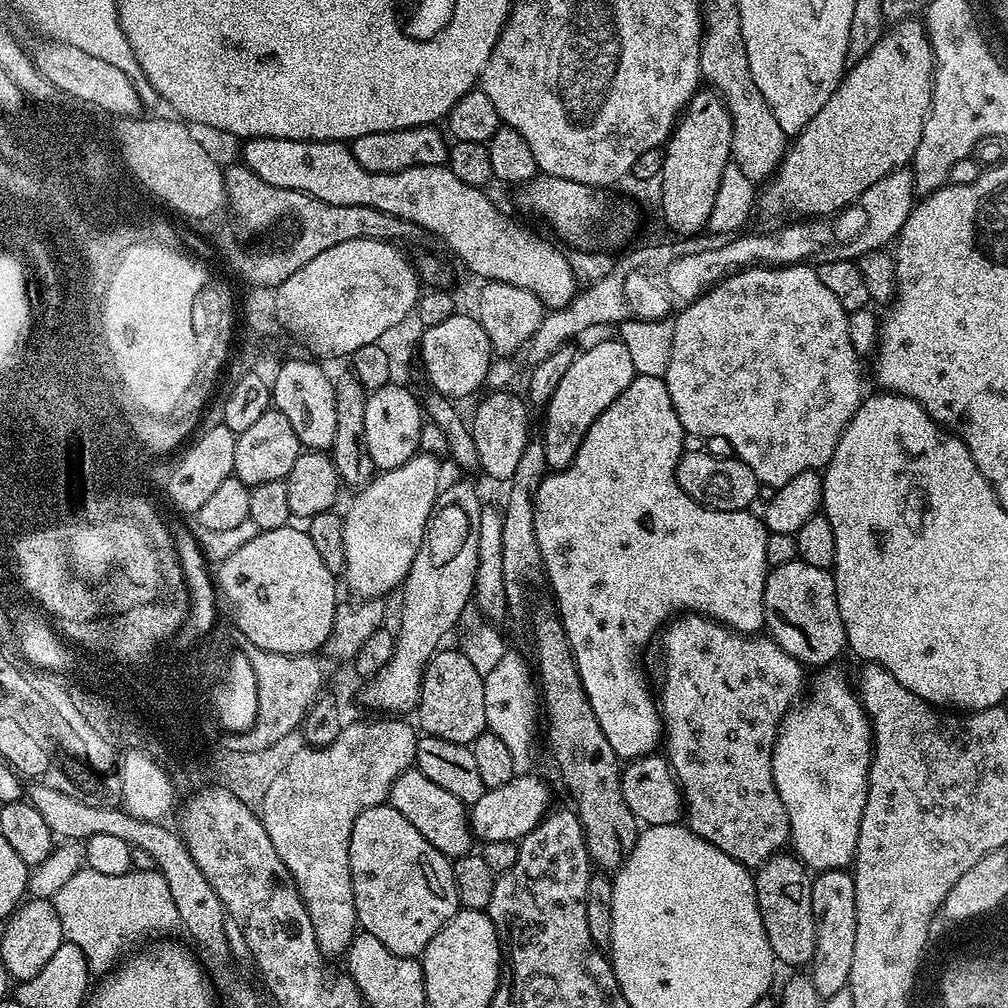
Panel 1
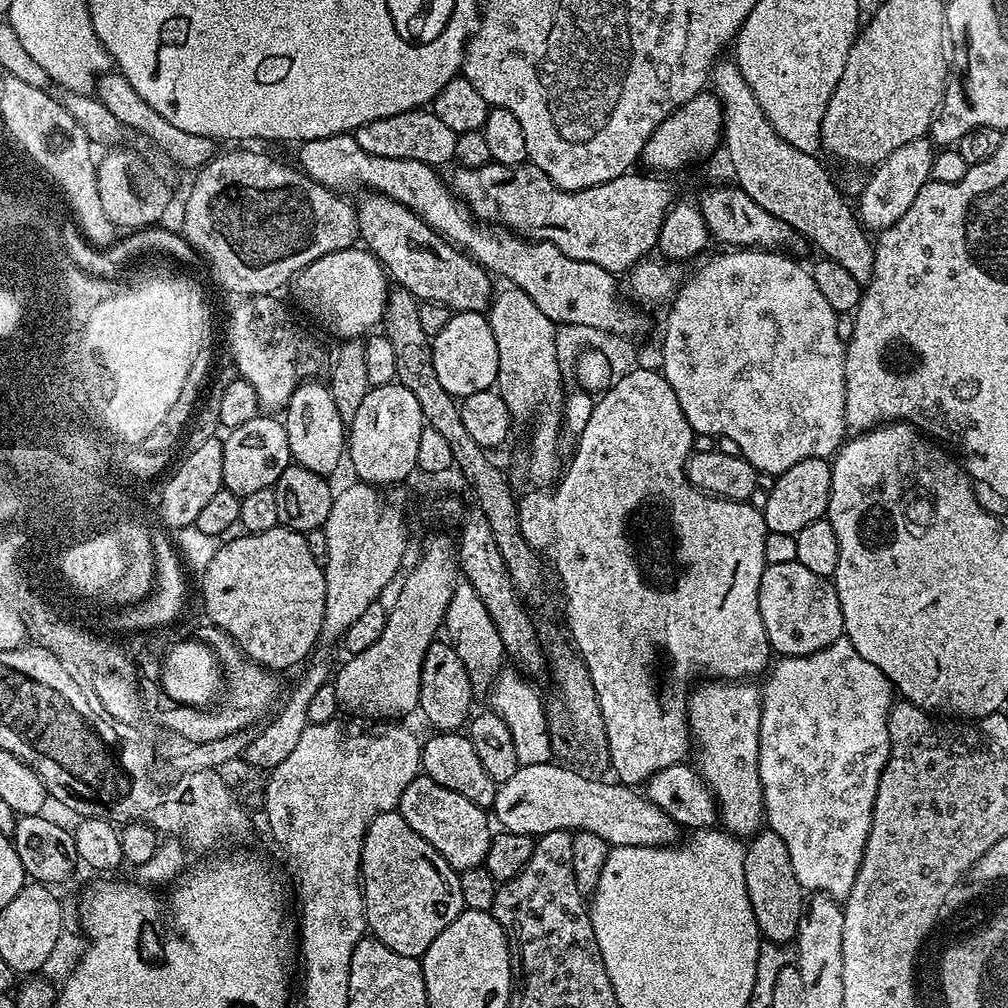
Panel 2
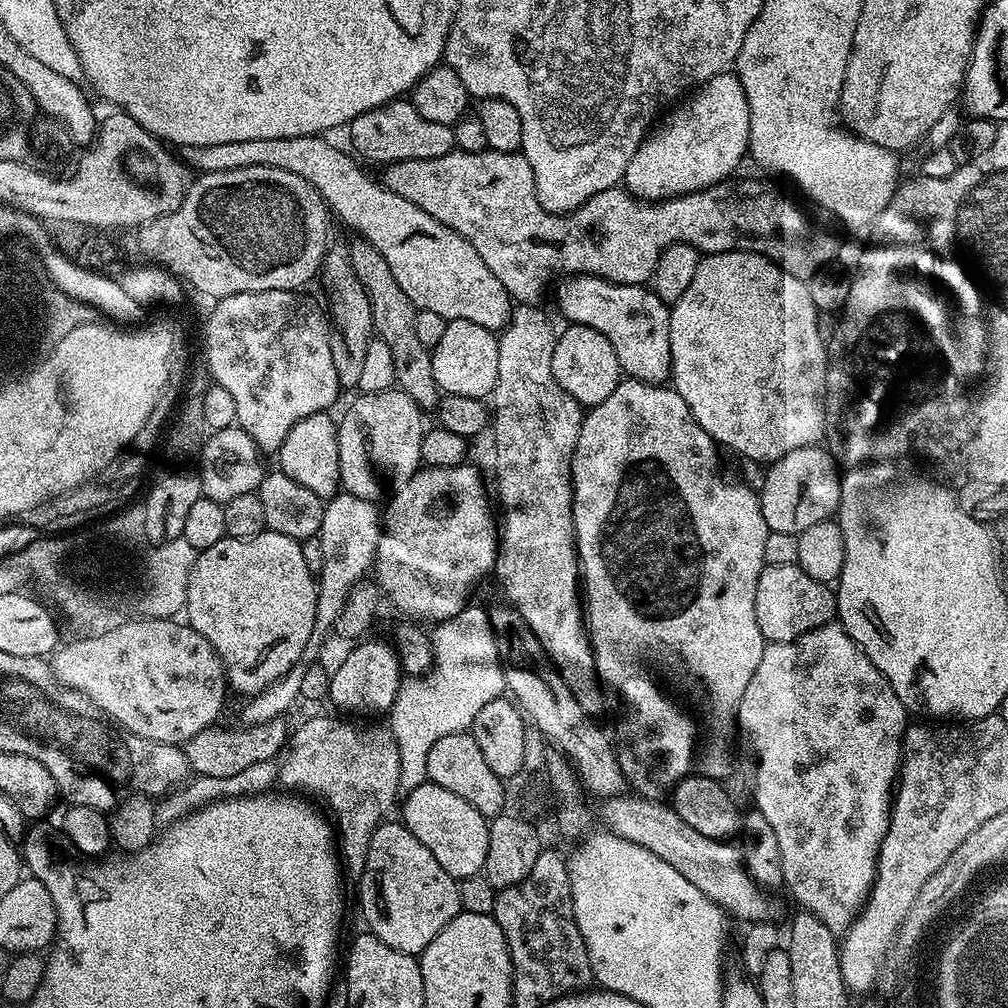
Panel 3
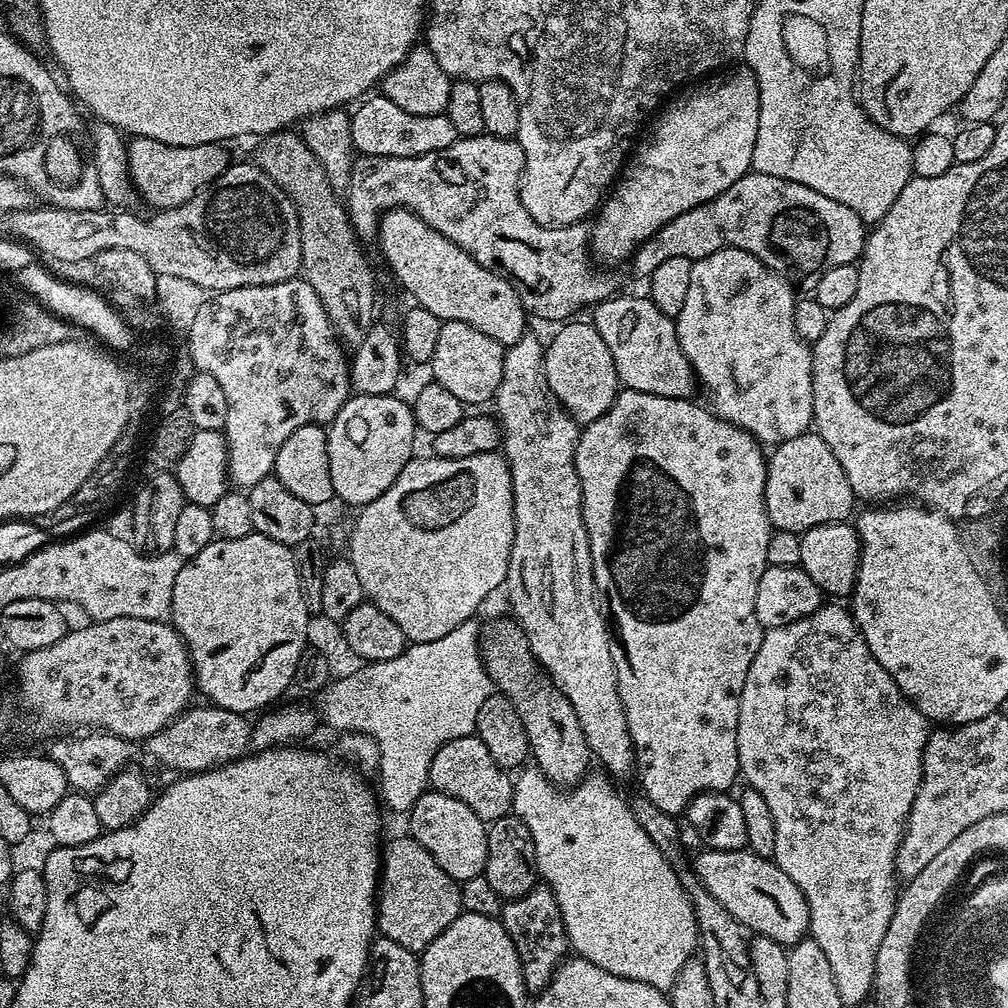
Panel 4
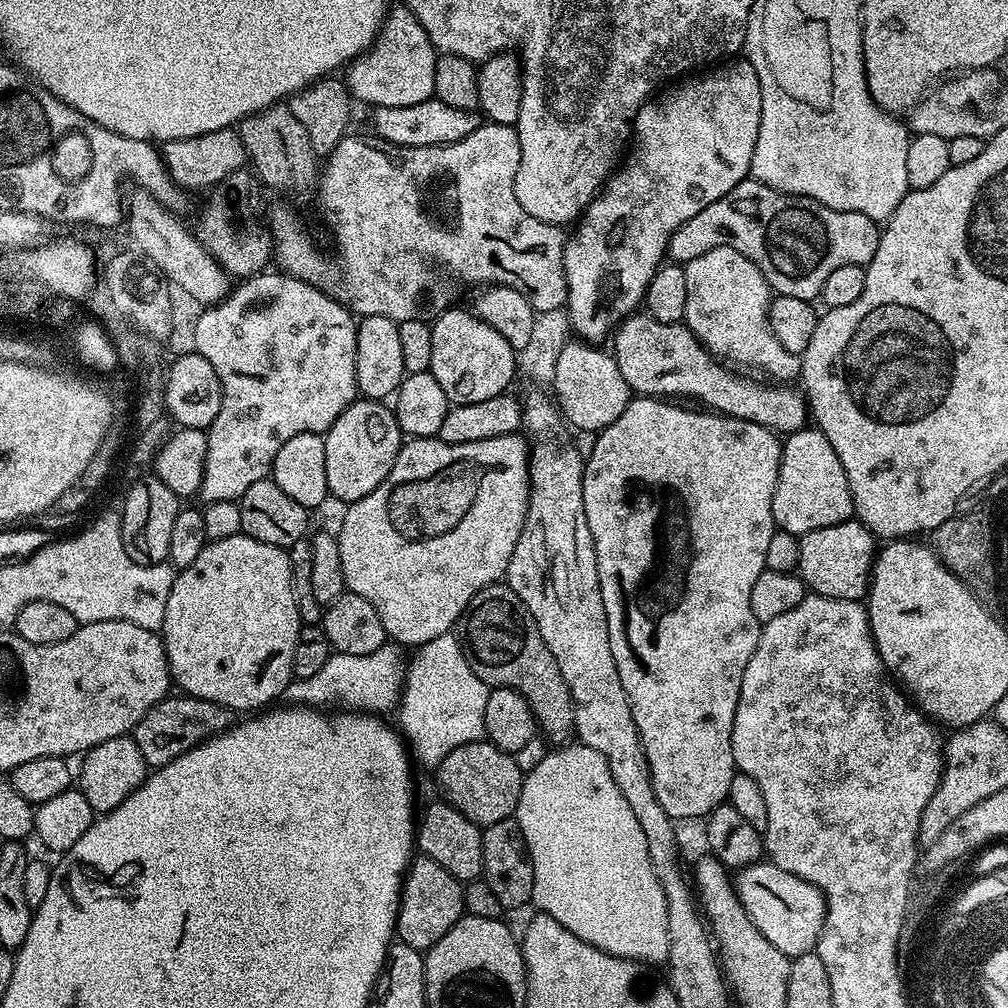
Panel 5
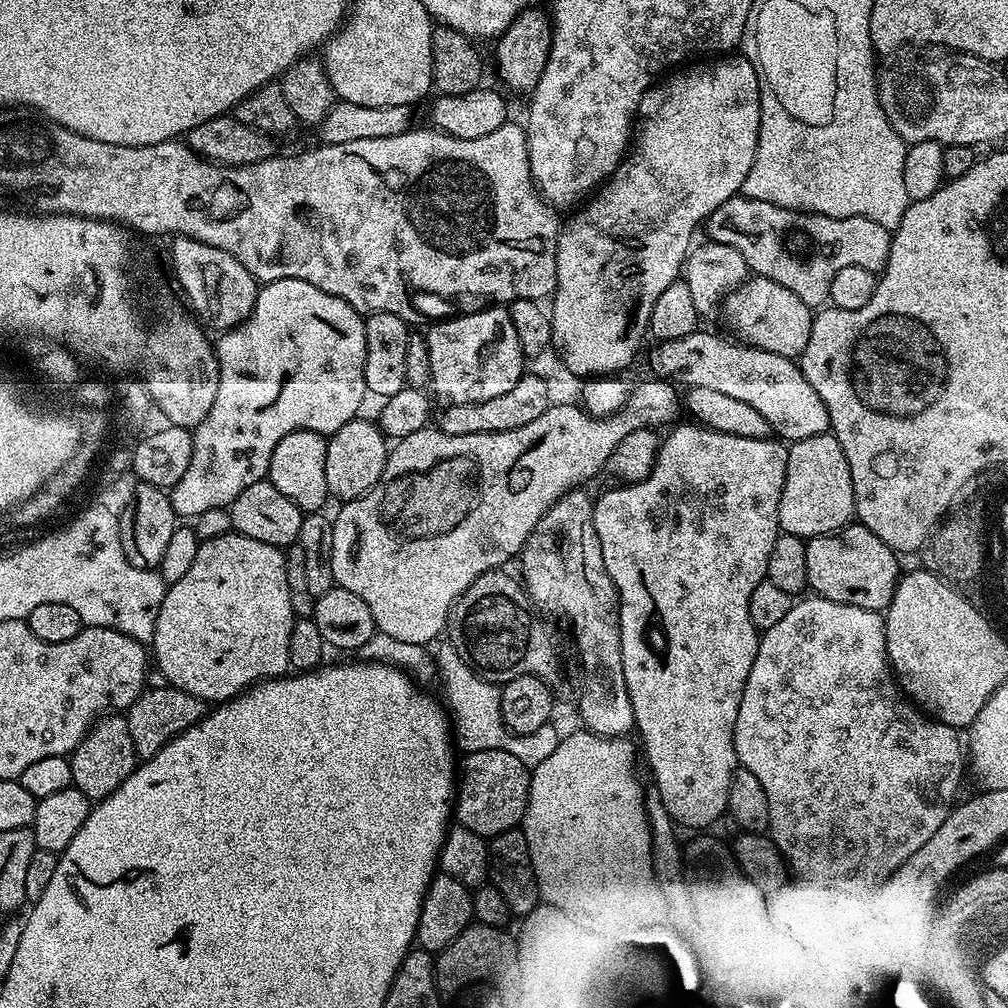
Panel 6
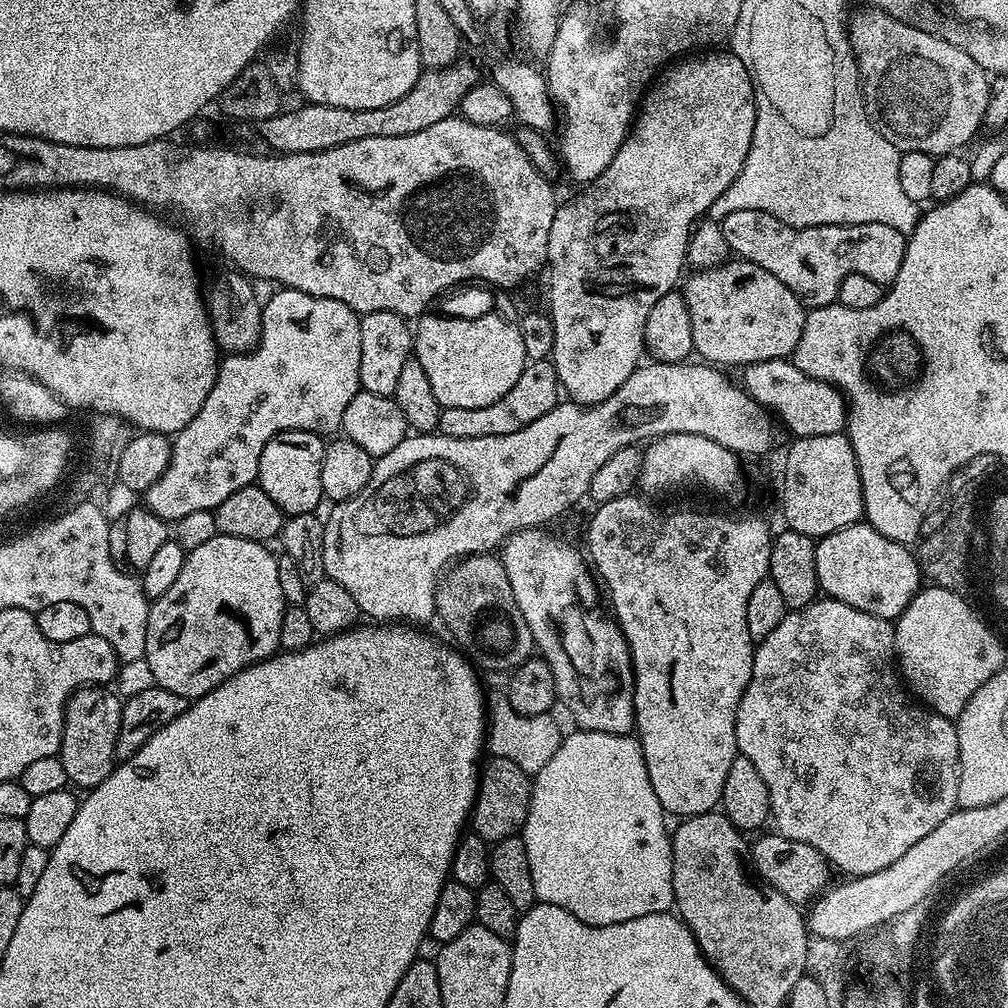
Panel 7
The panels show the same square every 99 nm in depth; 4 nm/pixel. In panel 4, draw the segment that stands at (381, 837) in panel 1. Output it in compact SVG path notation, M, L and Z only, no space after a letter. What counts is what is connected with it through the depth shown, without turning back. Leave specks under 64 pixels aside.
M411 835L396 836L385 843L382 848L382 867L378 877L378 899L376 902L376 926L379 935L390 938L390 942L398 942L398 946L406 946L406 950L414 953L425 952L461 914L460 884L426 849L412 839Z

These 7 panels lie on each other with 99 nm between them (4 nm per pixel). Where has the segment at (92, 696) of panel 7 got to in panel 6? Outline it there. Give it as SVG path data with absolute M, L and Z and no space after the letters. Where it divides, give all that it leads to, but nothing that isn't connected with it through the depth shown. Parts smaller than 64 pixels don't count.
M105 714L93 723L84 736L84 741L70 754L72 762L72 783L88 801L99 802L132 773L138 763L135 746L127 730L125 717L120 714Z

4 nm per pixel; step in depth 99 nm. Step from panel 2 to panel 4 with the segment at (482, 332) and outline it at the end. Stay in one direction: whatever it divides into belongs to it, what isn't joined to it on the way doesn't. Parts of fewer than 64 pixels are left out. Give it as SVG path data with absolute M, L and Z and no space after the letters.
M446 320L440 325L438 347L434 349L434 358L430 365L431 379L441 384L454 398L458 398L465 406L484 404L495 397L498 386L502 382L502 366L506 348L487 337L474 327L457 320Z

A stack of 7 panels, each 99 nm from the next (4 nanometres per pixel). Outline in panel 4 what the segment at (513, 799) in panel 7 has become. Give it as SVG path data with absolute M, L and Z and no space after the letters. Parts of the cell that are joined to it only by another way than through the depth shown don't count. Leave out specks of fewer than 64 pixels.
M473 734L454 738L434 754L434 762L430 762L428 784L442 794L450 794L450 798L458 798L458 802L466 802L478 818L491 822L509 815L512 812L513 777L494 758L490 758L490 750L486 750L486 742Z

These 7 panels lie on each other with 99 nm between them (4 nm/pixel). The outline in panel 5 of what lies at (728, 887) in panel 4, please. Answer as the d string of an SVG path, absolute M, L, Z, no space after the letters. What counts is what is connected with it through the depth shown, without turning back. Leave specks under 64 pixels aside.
M771 862L752 864L735 877L736 894L740 897L746 914L758 930L782 954L795 958L813 951L824 925L826 897L810 882L790 874Z

